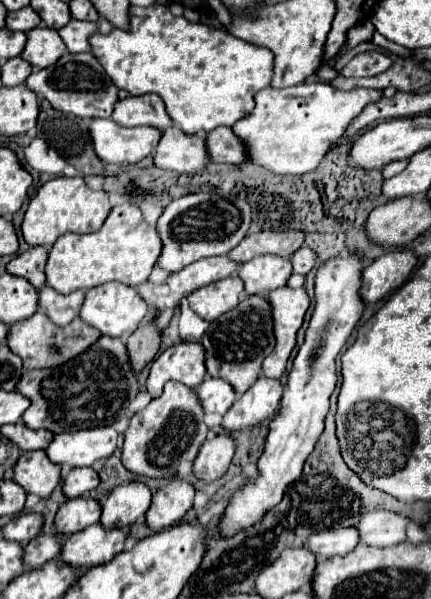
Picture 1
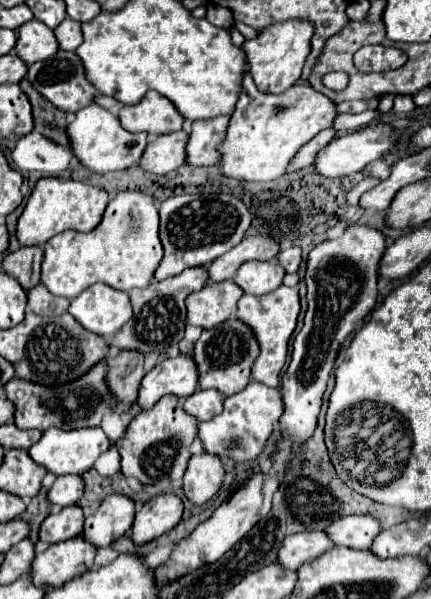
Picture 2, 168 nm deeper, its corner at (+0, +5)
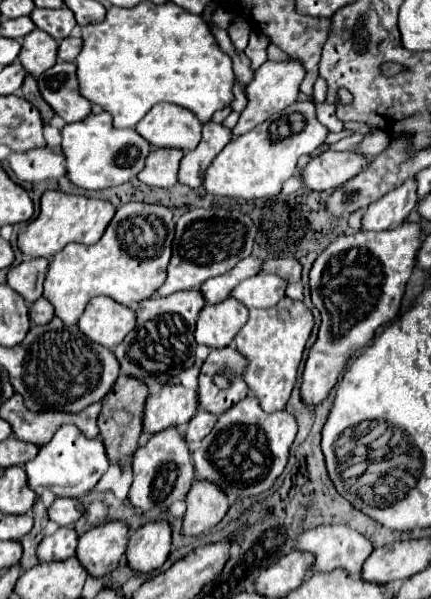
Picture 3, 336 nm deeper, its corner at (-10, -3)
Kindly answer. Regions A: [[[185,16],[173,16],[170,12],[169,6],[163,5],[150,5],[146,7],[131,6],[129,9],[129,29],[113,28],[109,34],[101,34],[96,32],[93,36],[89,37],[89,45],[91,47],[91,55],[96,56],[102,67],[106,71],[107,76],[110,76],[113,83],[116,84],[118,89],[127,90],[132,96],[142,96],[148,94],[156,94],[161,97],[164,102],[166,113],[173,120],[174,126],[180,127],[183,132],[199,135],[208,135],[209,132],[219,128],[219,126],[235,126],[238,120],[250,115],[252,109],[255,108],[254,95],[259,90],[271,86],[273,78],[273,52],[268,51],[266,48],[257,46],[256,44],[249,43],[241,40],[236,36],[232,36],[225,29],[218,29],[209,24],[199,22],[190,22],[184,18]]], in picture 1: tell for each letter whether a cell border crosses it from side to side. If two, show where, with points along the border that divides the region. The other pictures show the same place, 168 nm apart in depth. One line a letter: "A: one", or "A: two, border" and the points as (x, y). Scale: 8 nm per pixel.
A: one

